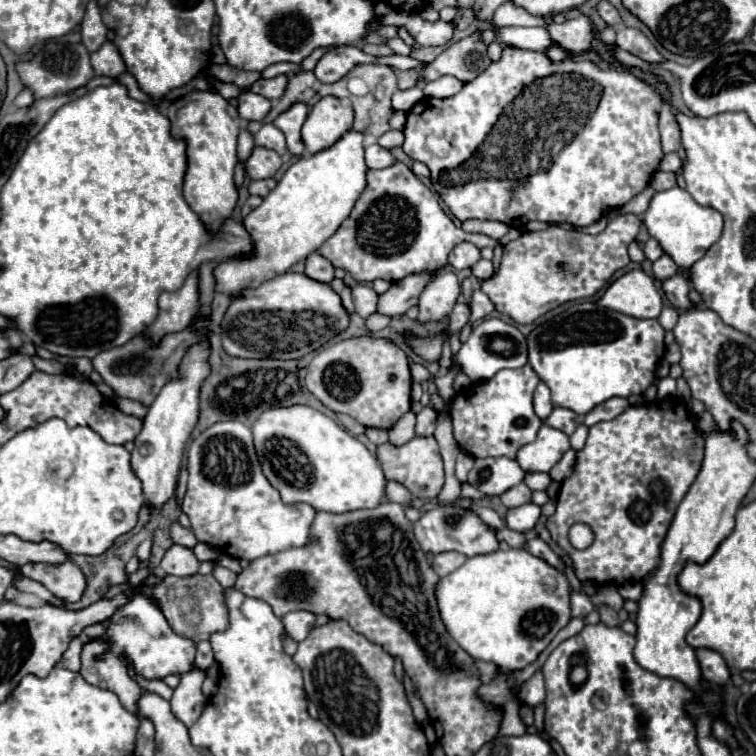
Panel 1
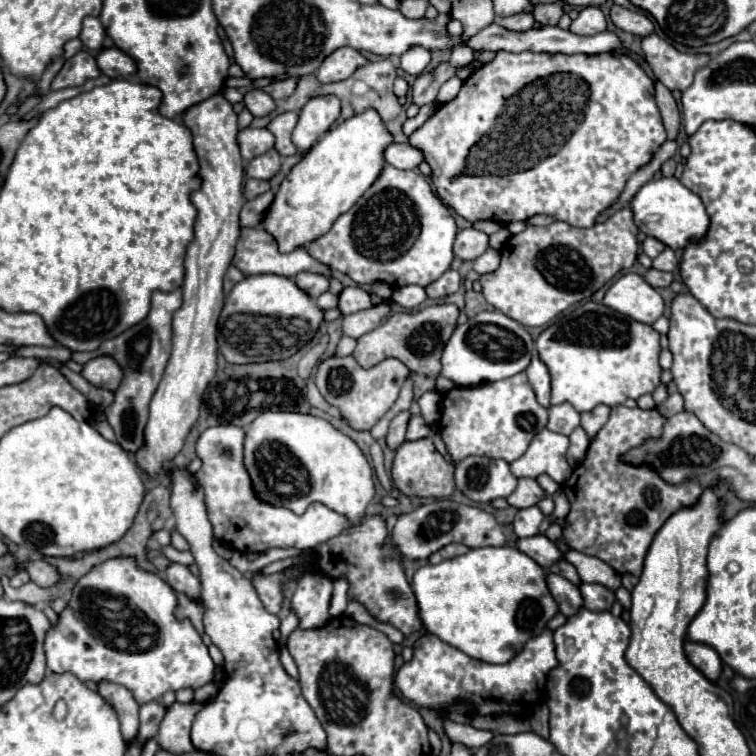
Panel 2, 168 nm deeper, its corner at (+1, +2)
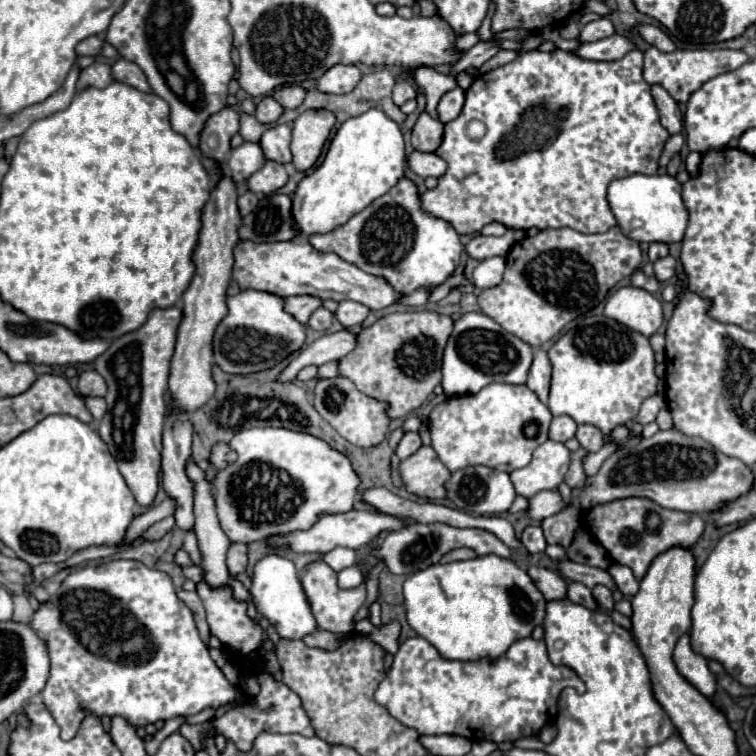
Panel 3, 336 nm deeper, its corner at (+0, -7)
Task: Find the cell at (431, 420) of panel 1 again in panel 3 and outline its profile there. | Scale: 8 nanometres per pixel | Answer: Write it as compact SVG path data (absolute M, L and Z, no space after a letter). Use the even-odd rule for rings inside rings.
M405 432L405 436L401 438L395 454L399 456L399 460L405 460L405 458L411 456L413 452L417 452L421 446L423 446L423 444L421 444L419 432Z

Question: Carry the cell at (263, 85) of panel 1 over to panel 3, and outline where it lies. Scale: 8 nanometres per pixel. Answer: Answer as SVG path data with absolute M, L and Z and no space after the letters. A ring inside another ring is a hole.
M283 86L283 88L277 88L271 96L283 108L297 108L303 102L303 98L305 98L305 90L301 86Z

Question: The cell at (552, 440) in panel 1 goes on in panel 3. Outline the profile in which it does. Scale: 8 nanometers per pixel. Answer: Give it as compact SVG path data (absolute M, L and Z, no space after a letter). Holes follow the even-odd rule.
M547 440L533 452L533 460L515 472L511 472L511 482L519 496L531 498L541 490L555 490L569 468L571 452L565 444Z

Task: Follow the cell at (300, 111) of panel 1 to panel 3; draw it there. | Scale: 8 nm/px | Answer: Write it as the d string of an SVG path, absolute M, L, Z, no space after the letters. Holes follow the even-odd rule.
M277 124L277 126L269 128L259 140L259 144L263 146L265 158L281 162L281 164L291 162L289 142L291 142L291 126L289 124Z

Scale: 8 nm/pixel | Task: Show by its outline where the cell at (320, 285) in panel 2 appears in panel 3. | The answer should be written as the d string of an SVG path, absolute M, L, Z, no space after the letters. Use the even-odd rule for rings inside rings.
M289 296L285 300L285 308L287 312L291 312L301 324L307 324L309 316L323 306L323 300L319 300L317 296Z

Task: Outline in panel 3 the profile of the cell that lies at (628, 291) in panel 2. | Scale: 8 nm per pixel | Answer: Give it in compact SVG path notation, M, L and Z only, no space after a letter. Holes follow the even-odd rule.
M623 286L609 296L605 304L605 316L627 324L627 328L641 332L643 336L651 336L663 322L663 308L659 298L647 290Z

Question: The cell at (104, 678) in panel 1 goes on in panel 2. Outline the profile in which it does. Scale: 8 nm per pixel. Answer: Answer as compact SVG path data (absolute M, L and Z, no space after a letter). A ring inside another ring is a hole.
M104 681L104 683L98 685L98 693L118 713L120 731L122 731L124 741L132 743L136 739L136 735L138 735L138 709L140 709L140 705L134 701L130 691L126 687L122 687L122 685L114 685L114 683Z

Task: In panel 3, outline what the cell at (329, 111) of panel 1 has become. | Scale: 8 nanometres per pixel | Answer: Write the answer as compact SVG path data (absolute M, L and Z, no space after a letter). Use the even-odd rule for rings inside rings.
M307 110L293 122L291 154L297 170L309 170L335 124L335 114L329 110Z

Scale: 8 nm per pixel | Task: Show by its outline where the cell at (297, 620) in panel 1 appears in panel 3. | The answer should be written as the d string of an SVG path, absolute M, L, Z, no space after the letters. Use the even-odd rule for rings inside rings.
M325 562L309 564L305 576L301 578L301 584L315 616L315 622L321 630L329 630L333 634L349 634L351 630L355 630L355 614L365 604L365 584L351 590L341 590L337 586L337 574Z

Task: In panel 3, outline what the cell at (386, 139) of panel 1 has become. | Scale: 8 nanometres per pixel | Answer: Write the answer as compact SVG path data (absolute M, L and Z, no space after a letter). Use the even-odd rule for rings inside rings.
M421 66L421 68L413 68L411 70L411 76L415 80L417 86L423 88L425 96L427 96L427 112L439 120L437 116L437 102L439 102L439 96L443 96L445 92L453 90L457 86L455 78L453 76L445 76L433 68L427 68L427 66Z

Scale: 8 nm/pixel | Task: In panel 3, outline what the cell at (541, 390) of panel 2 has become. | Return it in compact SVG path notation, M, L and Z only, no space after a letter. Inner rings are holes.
M537 350L533 358L533 366L529 370L527 386L537 394L541 402L547 402L549 384L551 384L551 362L547 360L547 352Z

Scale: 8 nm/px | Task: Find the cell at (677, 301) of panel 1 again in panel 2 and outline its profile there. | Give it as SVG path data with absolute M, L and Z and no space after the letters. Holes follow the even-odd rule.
M650 267L650 269L646 271L644 279L646 279L646 283L652 285L654 289L656 289L656 287L668 287L668 285L672 283L672 273L658 271L658 269L652 269L652 267Z

